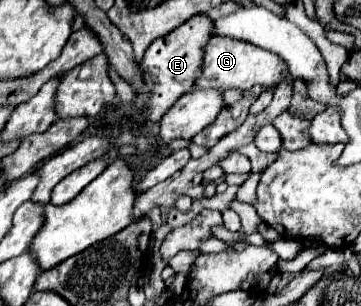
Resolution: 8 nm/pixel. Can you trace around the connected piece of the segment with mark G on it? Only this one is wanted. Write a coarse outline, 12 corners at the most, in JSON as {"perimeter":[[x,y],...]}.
{"perimeter":[[227,37],[205,47],[197,89],[271,85],[287,63]]}

